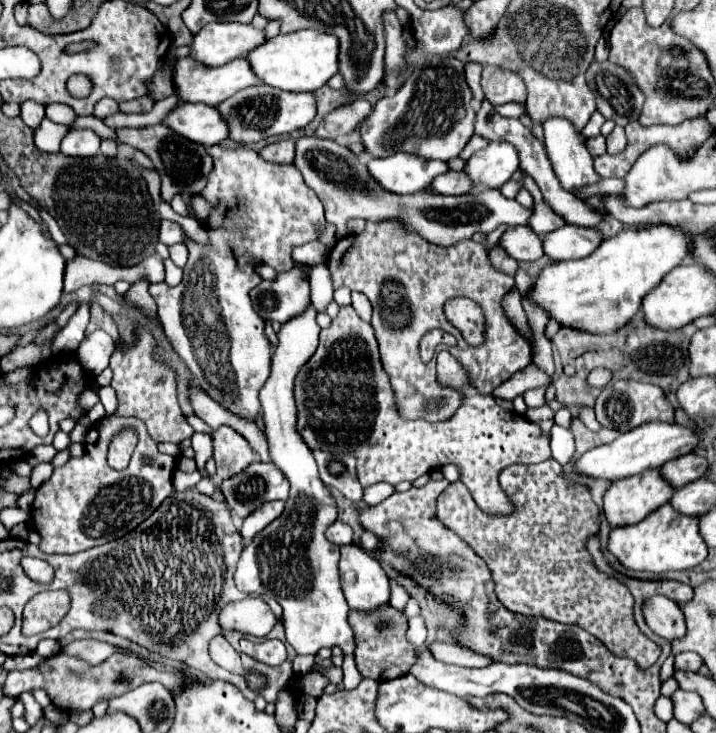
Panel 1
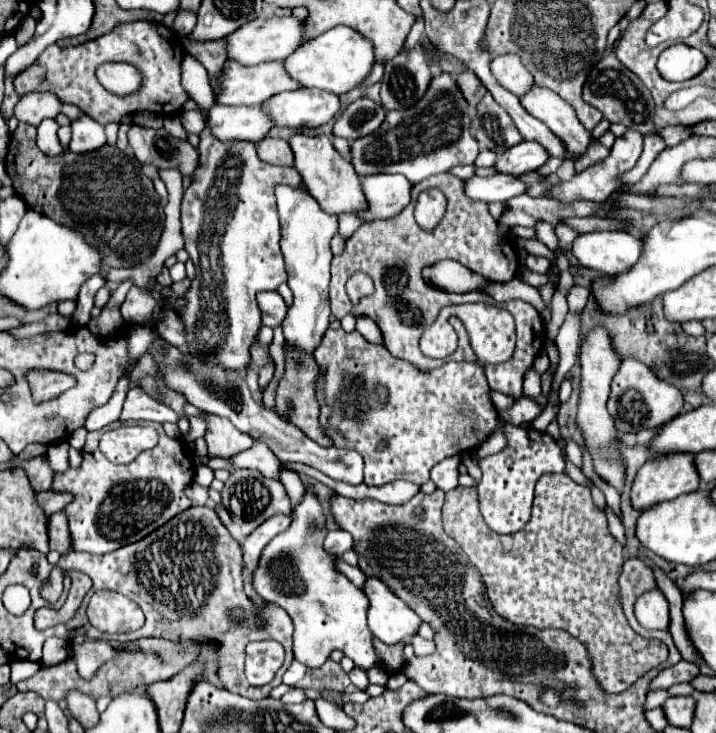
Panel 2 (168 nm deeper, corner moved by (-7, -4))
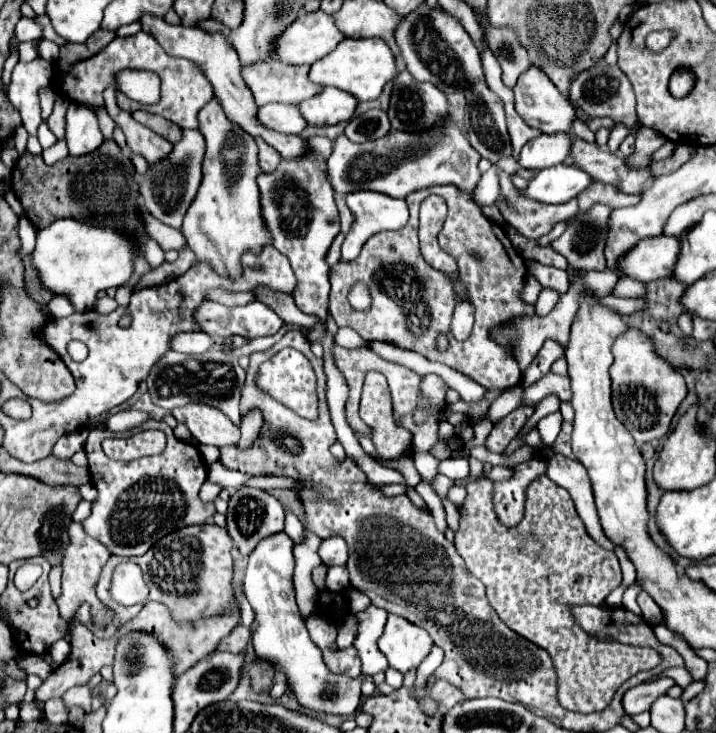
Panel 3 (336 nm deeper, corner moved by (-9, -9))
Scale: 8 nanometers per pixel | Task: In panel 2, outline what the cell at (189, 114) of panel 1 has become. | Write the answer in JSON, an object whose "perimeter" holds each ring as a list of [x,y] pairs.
{"perimeter":[[[218,106],[208,110],[208,128],[220,142],[260,142],[272,128],[272,118],[260,106]]]}

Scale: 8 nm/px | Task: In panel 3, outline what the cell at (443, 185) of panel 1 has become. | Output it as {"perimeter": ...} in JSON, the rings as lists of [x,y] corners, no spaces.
{"perimeter":[[[556,165],[540,171],[530,183],[528,189],[522,191],[530,195],[530,199],[544,203],[566,203],[574,199],[578,193],[588,189],[594,183],[592,175],[582,171],[576,165]]]}

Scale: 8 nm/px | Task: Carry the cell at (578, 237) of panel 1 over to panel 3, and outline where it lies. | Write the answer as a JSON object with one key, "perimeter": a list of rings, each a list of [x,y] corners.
{"perimeter":[[[658,235],[652,239],[642,239],[636,249],[632,249],[622,261],[620,269],[624,275],[638,281],[658,281],[674,273],[680,255],[680,239]]]}

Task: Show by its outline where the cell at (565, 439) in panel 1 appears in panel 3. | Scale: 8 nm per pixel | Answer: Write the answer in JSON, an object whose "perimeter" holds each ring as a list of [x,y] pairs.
{"perimeter":[[[635,581],[628,589],[625,591],[622,599],[622,605],[632,611],[633,613],[641,616],[641,609],[637,604],[636,600],[638,595],[643,591],[642,586]]]}

